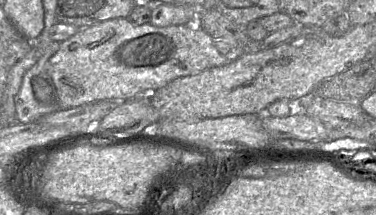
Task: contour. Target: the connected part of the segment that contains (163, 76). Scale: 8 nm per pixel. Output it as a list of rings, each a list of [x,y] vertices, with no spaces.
[[[115,18],[85,27],[61,42],[49,60],[49,73],[58,92],[59,110],[66,110],[97,101],[125,101],[148,95],[177,78],[229,64],[245,53],[237,42],[233,51],[221,54],[212,37],[195,23],[156,27],[150,23],[136,25],[128,18]]]

